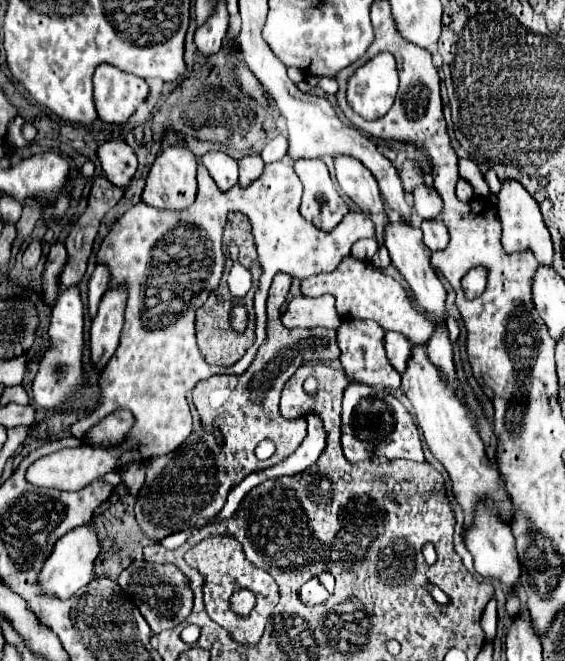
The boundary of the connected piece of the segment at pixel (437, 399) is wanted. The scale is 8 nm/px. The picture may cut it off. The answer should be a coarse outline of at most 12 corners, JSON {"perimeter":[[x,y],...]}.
{"perimeter":[[413,345],[401,389],[427,447],[473,521],[489,499],[513,505],[465,407]]}

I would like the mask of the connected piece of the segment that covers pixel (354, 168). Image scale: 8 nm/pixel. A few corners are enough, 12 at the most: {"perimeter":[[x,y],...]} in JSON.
{"perimeter":[[349,155],[333,157],[335,179],[363,213],[383,209],[375,177]]}

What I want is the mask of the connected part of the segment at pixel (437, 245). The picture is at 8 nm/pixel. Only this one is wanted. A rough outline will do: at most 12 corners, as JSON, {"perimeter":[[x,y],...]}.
{"perimeter":[[441,219],[423,221],[421,231],[431,251],[443,251],[449,233]]}

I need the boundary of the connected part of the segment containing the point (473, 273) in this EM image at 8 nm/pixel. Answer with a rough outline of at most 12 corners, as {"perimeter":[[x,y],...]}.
{"perimeter":[[481,265],[463,277],[467,299],[479,297],[487,285]]}

